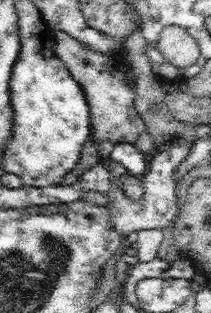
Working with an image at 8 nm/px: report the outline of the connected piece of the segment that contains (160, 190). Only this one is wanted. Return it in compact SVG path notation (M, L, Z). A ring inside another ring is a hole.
M178 144L164 151L156 151L149 156L146 171L138 178L142 181L143 196L140 201L134 201L124 194L122 188L122 177L129 175L124 164L112 162L109 165L109 174L112 187L109 191L109 216L111 224L118 234L133 237L138 229L154 229L170 225L179 214L178 198L176 198L176 169L182 165L182 161L188 157L192 144ZM179 209L179 210L178 210Z

